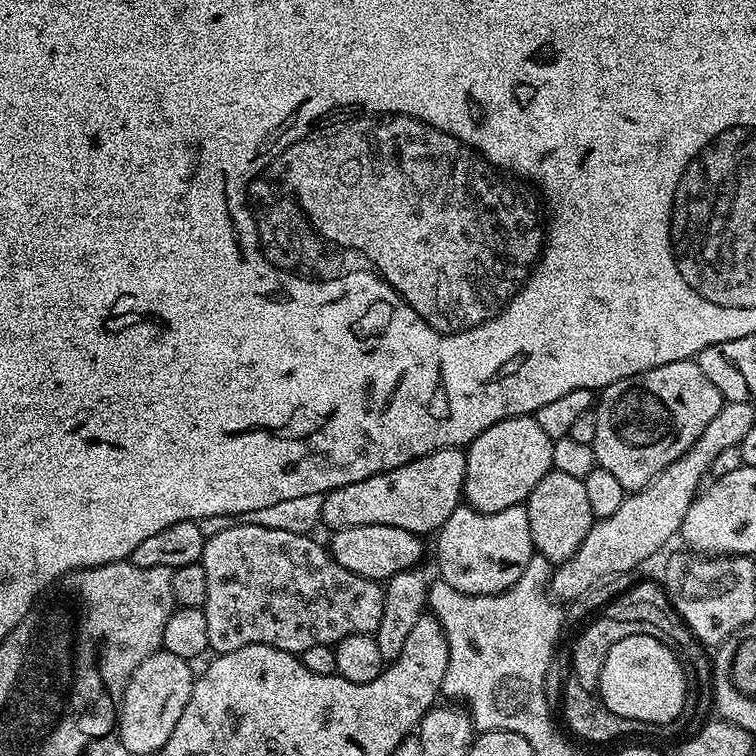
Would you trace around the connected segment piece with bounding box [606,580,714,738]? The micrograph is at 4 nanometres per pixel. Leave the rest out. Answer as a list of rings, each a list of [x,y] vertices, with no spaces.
[[[644,580],[641,584],[640,581],[633,583],[628,591],[608,603],[606,615],[626,622],[635,622],[635,624],[652,625],[657,628],[658,639],[679,656],[680,662],[684,666],[684,675],[688,677],[688,685],[682,714],[678,714],[678,718],[673,719],[673,722],[676,723],[676,737],[684,738],[695,732],[701,721],[709,715],[709,713],[707,714],[708,708],[710,712],[714,704],[712,660],[709,653],[708,656],[704,653],[707,652],[705,645],[696,639],[696,635],[688,628],[688,623],[684,621],[683,616],[677,614],[676,607],[672,604],[672,599],[668,597],[667,592],[657,581],[656,584],[652,580]]]

